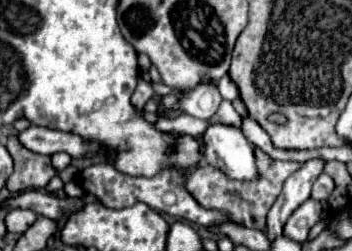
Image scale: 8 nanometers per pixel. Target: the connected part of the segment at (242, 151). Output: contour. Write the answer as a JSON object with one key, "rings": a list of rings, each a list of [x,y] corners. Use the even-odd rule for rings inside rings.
{"rings":[[[225,124],[211,126],[205,134],[205,162],[223,170],[227,178],[255,180],[259,170],[255,166],[253,144],[243,136],[241,130]]]}

